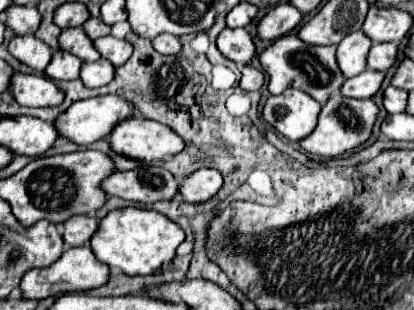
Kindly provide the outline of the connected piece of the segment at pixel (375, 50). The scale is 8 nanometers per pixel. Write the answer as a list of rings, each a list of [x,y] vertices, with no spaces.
[[[374,43],[366,57],[366,67],[374,71],[386,71],[396,63],[398,43]]]

